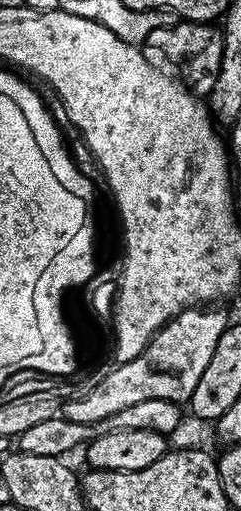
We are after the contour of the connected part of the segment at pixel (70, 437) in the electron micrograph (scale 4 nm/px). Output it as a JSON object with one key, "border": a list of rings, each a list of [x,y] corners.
{"border":[[[144,399],[143,402],[135,404],[133,407],[124,407],[117,411],[117,415],[109,415],[104,421],[98,421],[96,425],[82,425],[73,423],[65,416],[52,415],[49,419],[44,419],[42,423],[33,423],[29,431],[19,434],[17,438],[18,452],[29,455],[49,455],[60,459],[66,458],[66,453],[71,453],[75,448],[86,446],[88,441],[92,441],[97,435],[108,433],[116,429],[117,431],[157,431],[164,435],[171,435],[171,432],[183,421],[183,413],[178,404],[165,399]]]}

